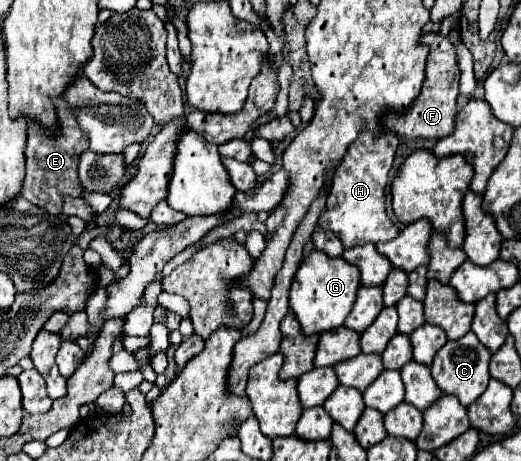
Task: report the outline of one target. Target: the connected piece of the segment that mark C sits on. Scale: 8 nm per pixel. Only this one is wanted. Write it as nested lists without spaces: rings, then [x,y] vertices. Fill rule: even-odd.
[[[468,332],[456,342],[446,342],[444,348],[436,354],[436,360],[432,362],[432,378],[436,380],[436,384],[444,394],[454,394],[458,396],[462,406],[470,406],[488,388],[490,358],[492,358],[492,352],[488,352],[488,348],[480,344],[474,332]]]

